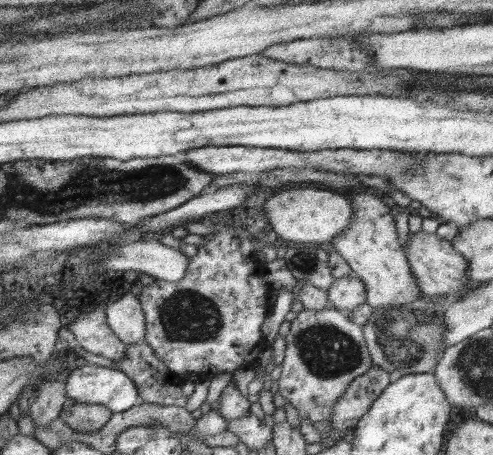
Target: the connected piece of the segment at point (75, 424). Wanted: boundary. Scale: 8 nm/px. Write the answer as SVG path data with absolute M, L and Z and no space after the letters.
M68 400L72 406L62 409L59 418L70 428L80 433L92 433L100 430L110 420L113 413L109 408L99 404L88 404Z

